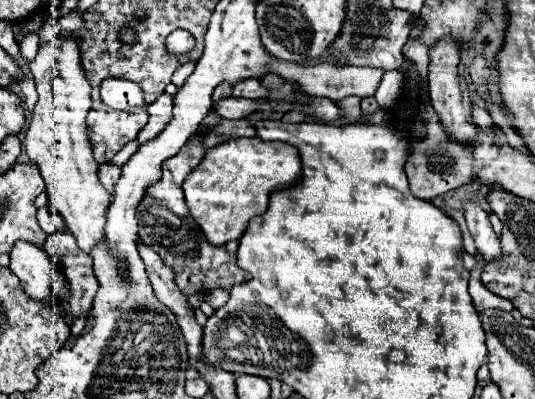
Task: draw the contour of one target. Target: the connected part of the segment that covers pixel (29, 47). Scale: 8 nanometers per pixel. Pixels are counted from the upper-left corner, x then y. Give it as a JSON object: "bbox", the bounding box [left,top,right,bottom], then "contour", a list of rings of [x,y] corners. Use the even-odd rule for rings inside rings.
{"bbox":[19,34,39,62],"contour":[[[29,34],[29,36],[25,36],[25,38],[21,40],[19,52],[23,54],[25,62],[31,62],[33,56],[27,56],[27,54],[35,54],[35,52],[37,52],[37,44],[39,44],[39,36],[37,36],[37,34]]]}

